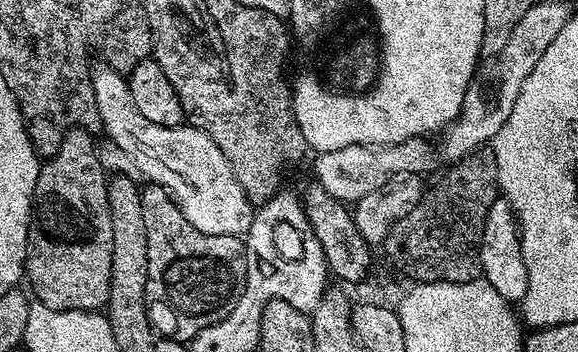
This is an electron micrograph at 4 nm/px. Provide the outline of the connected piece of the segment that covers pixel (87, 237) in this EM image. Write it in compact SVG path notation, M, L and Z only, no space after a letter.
M78 128L69 131L65 135L63 144L59 144L59 148L54 154L48 155L41 162L41 171L37 177L37 183L33 189L33 212L31 215L31 225L29 228L29 239L27 240L27 248L25 249L25 272L24 277L29 278L28 289L31 291L32 297L38 302L42 302L47 308L55 308L56 310L96 310L108 307L109 289L111 288L111 240L113 233L111 232L111 208L107 200L107 171L99 162L96 156L95 138L89 135L90 131L85 128Z

